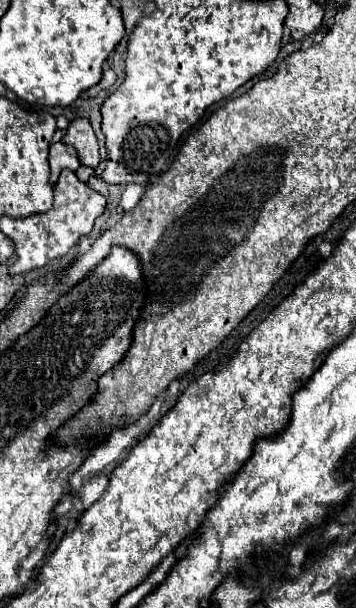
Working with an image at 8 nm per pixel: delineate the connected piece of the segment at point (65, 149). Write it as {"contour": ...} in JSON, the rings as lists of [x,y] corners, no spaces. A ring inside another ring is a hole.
{"contour":[[[56,142],[50,146],[50,184],[58,180],[58,174],[64,168],[78,170],[78,166],[80,166],[80,160],[76,156],[74,146],[66,146],[64,142]]]}

